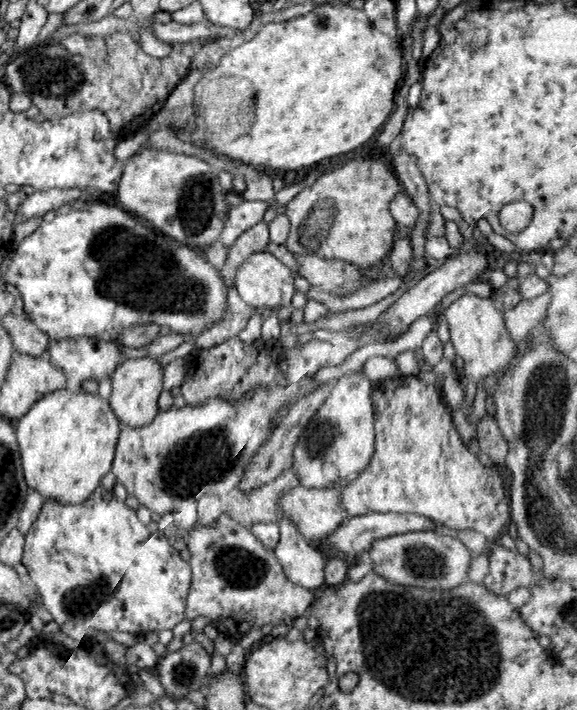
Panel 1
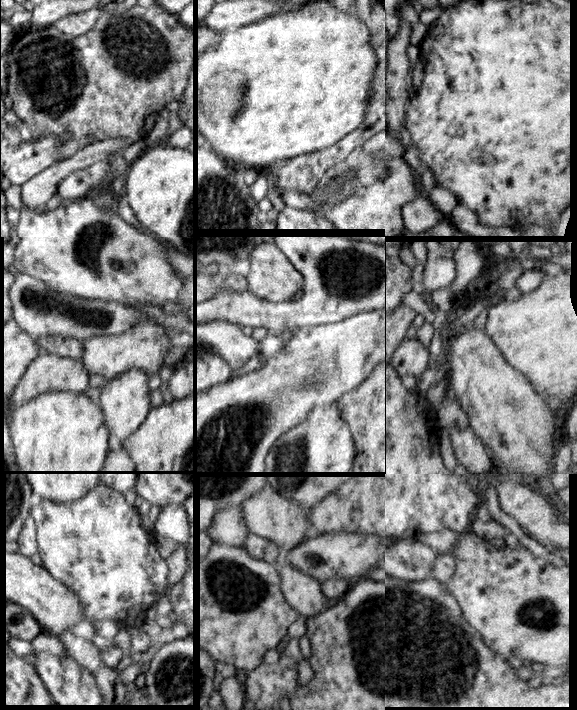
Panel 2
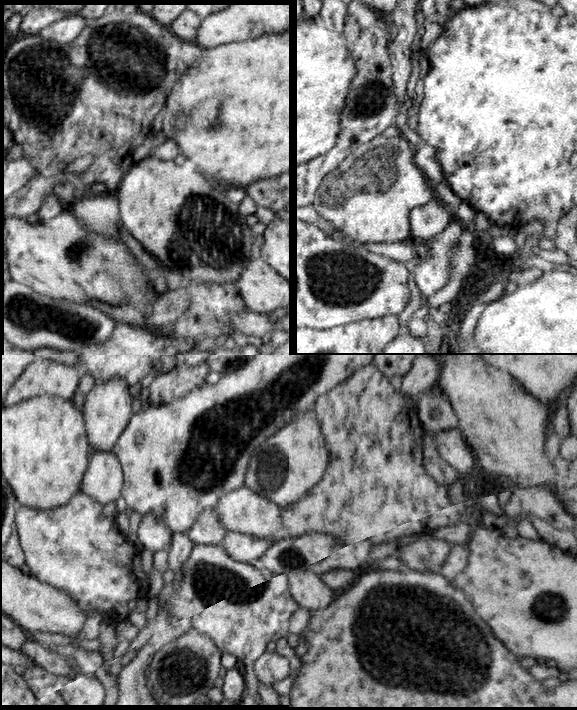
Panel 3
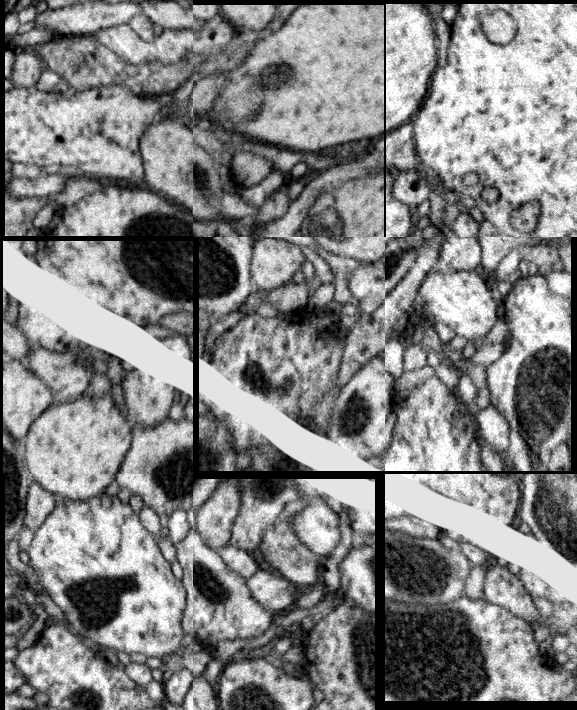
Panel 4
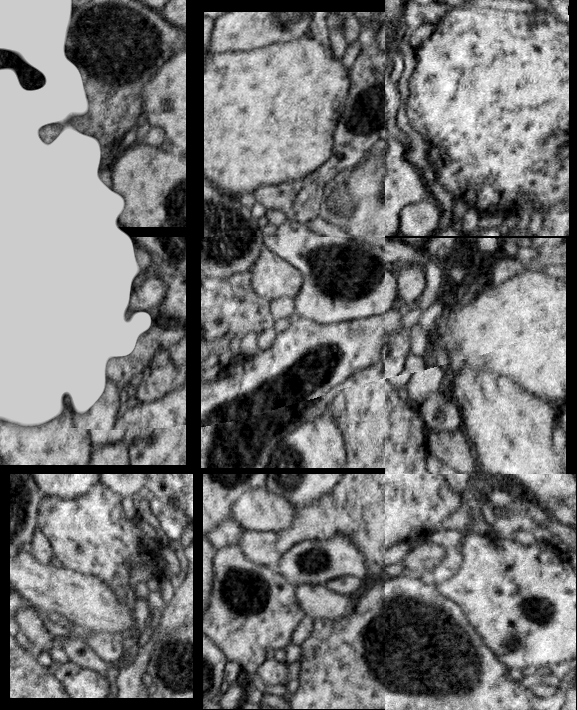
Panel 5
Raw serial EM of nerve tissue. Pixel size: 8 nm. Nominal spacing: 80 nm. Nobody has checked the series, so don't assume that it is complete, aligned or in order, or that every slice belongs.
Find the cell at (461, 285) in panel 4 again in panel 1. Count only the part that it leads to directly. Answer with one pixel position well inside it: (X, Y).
(477, 328)

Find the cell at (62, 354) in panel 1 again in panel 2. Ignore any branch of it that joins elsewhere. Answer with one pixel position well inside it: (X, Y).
(144, 347)

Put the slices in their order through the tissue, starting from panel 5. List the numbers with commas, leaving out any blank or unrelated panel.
5, 3, 2, 1, 4

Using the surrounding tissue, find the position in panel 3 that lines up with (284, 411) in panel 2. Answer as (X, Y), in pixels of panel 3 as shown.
(271, 412)

